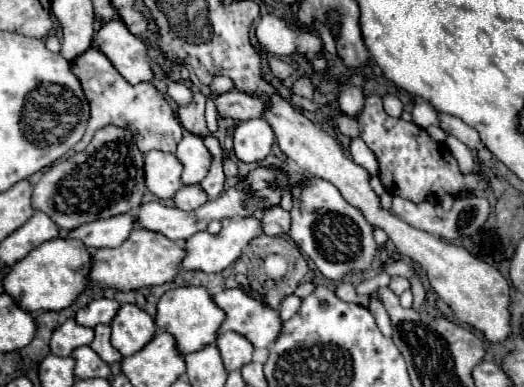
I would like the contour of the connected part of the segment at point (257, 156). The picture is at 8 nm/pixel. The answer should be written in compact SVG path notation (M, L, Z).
M263 118L241 122L233 134L235 156L243 162L261 162L275 142L271 126Z

